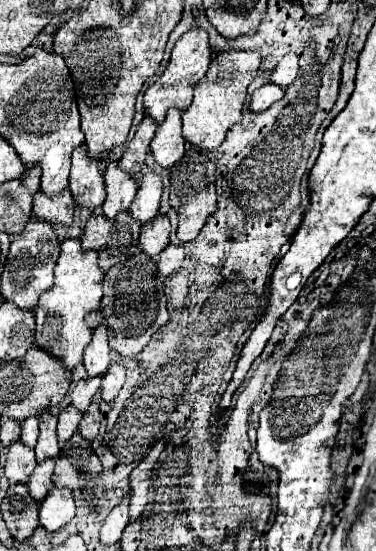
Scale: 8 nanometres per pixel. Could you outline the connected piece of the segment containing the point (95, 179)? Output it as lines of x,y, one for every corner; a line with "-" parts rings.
80,147
72,153
72,169
70,169
70,191
78,207
82,209
98,209
104,203
104,179
102,179
102,163
92,161
88,153

